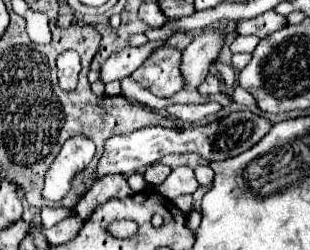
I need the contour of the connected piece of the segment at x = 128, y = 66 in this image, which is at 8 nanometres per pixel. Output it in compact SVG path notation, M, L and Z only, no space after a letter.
M149 41L143 47L125 47L125 49L113 53L101 67L99 81L103 85L107 85L111 81L121 81L123 77L129 77L161 45L163 45L163 41Z

